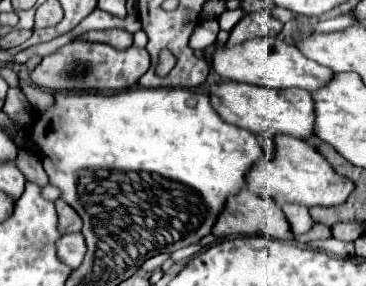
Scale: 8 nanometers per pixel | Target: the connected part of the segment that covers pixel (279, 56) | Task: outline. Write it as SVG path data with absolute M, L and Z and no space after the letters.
M253 38L249 42L239 42L239 46L223 46L217 48L211 56L213 70L227 78L245 84L261 84L267 88L303 88L303 90L317 90L325 86L333 72L309 58L305 58L295 46L287 44L279 38Z

